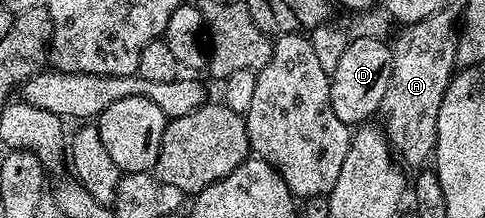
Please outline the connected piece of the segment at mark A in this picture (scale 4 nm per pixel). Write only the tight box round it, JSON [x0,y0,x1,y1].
[381,18,456,165]

